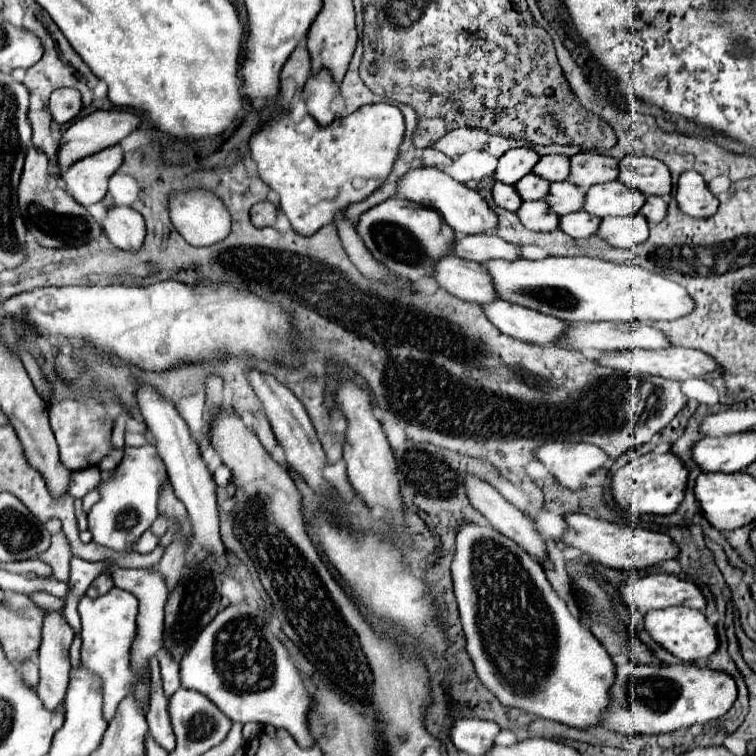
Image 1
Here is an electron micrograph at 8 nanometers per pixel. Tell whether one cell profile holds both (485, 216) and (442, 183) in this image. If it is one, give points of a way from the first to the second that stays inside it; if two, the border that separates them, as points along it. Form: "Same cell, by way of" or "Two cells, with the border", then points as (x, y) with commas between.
Same cell, by way of (485, 215)

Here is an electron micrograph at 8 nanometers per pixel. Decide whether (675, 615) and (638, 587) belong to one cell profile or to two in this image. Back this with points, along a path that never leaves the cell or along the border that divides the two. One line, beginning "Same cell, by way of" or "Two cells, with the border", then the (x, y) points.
Two cells, with the border (645, 613), (649, 612), (650, 610), (661, 610), (664, 608), (669, 608), (670, 606), (687, 606), (688, 608), (693, 608), (704, 612)

